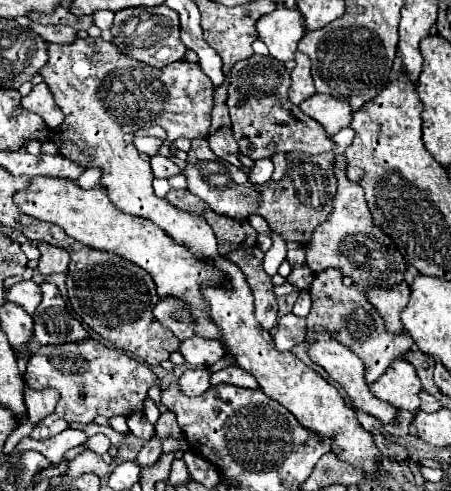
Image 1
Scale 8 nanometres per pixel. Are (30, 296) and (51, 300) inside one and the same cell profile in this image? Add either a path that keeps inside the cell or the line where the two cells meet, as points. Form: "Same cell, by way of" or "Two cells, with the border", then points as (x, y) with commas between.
Two cells, with the border (33, 315), (33, 313), (36, 311), (36, 308), (38, 308), (38, 306), (42, 303), (42, 291), (40, 285)

